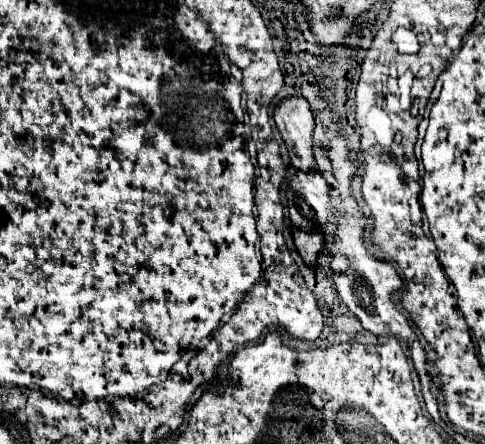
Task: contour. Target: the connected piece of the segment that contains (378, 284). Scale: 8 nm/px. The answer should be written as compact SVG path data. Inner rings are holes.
M337 135L335 139L331 139L327 143L327 159L331 161L331 167L333 167L333 177L337 181L335 185L335 191L337 191L337 197L339 197L339 205L335 207L333 211L333 225L335 225L335 231L333 231L333 247L327 249L327 255L331 255L331 271L333 271L333 279L335 279L335 287L337 287L337 293L339 297L343 299L343 303L357 315L357 319L361 321L361 325L375 333L375 335L399 335L399 339L403 339L409 347L413 347L413 363L415 363L415 371L419 373L419 379L421 379L421 391L423 391L423 397L425 397L425 407L427 407L427 413L433 417L433 421L437 425L443 423L443 419L439 417L439 405L437 405L437 399L435 399L435 389L433 389L433 383L429 379L429 373L427 373L427 357L425 357L425 349L421 347L407 315L403 311L397 309L397 305L393 303L393 295L395 291L399 291L399 287L403 287L397 271L381 257L369 253L369 249L365 247L365 229L367 229L367 221L365 221L365 215L361 211L361 207L357 205L353 193L351 193L351 181L357 173L357 161L353 161L349 157L349 145L347 141Z

